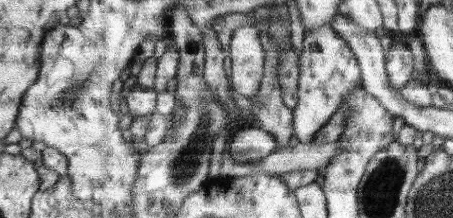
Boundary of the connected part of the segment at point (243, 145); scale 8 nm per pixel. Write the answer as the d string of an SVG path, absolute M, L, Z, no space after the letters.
M261 125L230 134L228 151L232 152L235 159L242 162L266 158L280 150L278 138Z

